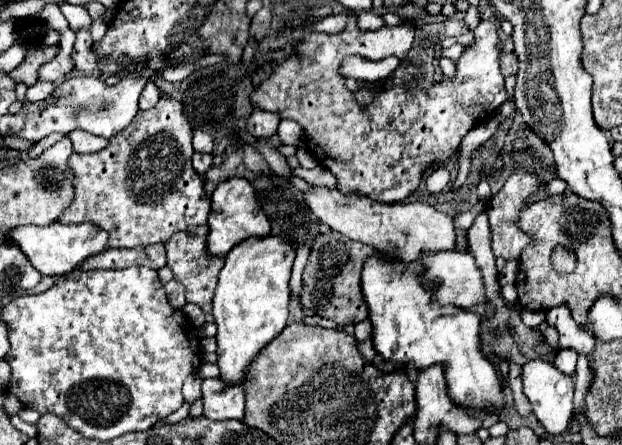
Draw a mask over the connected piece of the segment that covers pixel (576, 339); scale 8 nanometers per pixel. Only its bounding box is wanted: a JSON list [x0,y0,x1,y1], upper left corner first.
[546,308,594,356]

